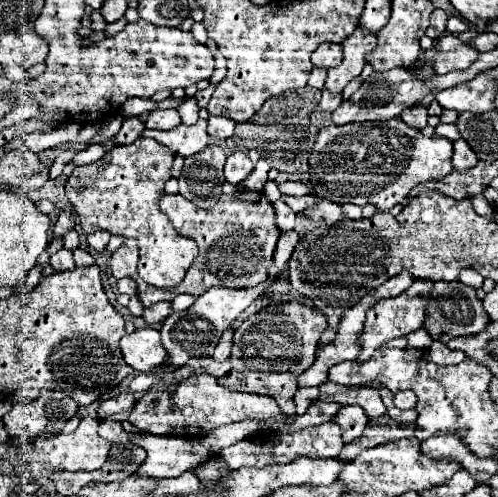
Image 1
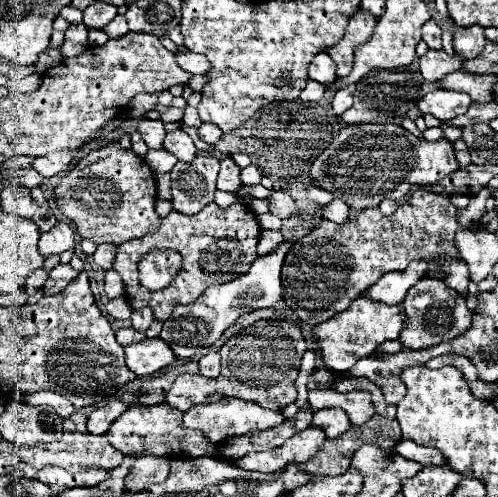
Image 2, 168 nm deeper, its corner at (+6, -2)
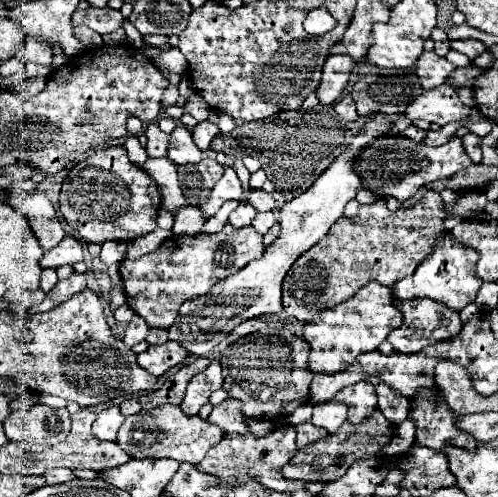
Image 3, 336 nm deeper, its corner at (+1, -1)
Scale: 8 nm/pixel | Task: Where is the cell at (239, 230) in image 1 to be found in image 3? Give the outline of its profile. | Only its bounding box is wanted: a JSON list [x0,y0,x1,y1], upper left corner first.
[119,224,263,328]

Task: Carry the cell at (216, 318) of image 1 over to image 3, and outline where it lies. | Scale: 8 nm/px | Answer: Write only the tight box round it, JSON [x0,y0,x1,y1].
[169,114,391,356]

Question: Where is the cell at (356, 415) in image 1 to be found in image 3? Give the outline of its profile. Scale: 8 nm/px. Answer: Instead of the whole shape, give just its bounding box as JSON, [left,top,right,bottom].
[311,402,347,434]

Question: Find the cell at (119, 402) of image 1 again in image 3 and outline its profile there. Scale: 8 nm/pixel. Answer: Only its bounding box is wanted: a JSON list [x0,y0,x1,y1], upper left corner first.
[93,406,125,440]

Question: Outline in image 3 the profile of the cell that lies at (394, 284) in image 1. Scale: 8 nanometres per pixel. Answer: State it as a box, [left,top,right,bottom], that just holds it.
[391,232,481,310]

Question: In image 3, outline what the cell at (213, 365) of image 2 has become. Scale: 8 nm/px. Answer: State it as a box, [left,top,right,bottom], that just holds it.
[181,360,223,416]

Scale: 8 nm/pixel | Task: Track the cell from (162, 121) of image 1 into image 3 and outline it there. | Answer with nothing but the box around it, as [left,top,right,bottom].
[145,122,167,158]

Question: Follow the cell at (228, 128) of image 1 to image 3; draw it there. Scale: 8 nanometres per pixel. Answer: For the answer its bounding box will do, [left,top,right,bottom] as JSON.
[191,122,219,150]

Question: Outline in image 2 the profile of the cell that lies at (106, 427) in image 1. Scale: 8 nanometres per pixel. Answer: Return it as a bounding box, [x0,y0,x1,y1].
[106,403,210,459]

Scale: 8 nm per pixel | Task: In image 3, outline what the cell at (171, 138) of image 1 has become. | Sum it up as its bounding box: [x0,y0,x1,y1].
[169,126,201,164]

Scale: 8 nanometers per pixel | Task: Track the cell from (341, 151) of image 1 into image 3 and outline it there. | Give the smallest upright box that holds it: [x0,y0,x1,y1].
[353,134,471,202]

